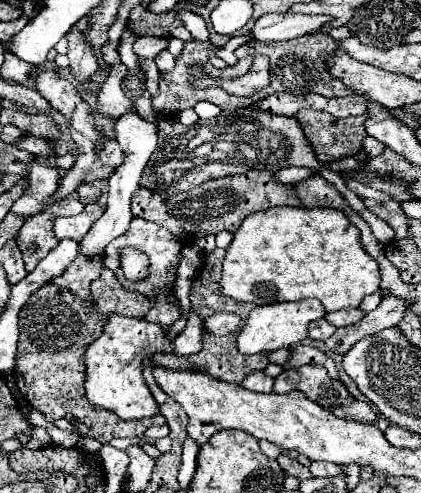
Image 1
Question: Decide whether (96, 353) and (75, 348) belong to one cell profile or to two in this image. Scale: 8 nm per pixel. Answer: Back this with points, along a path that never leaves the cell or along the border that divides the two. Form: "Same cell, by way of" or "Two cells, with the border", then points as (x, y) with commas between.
Two cells, with the border (108, 316), (100, 336), (86, 347), (85, 366), (87, 366), (87, 372), (85, 372), (85, 391)

